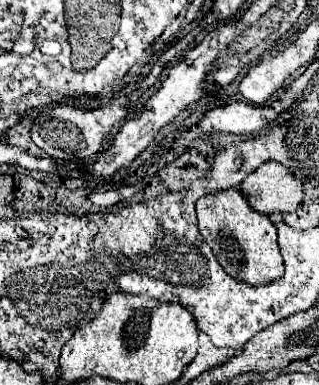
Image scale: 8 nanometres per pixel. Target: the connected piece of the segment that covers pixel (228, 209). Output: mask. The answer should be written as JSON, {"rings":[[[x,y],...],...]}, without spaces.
{"rings":[[[240,188],[218,190],[196,200],[198,230],[206,244],[214,250],[220,266],[242,282],[266,284],[284,274],[282,254],[276,242],[276,226],[266,214],[258,214]]]}

